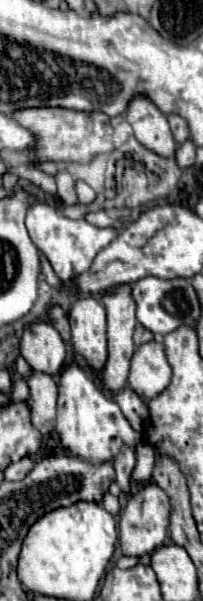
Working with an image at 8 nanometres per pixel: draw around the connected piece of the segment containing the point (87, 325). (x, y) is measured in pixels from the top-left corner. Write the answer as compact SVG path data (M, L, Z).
M95 297L77 299L69 311L73 347L85 361L101 371L107 363L107 323L105 307Z

